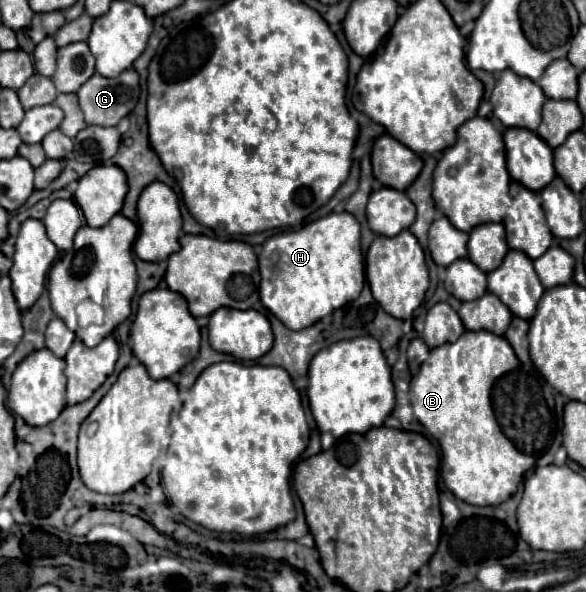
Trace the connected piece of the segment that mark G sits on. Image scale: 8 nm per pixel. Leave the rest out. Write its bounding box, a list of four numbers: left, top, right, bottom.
[77,68,139,126]

